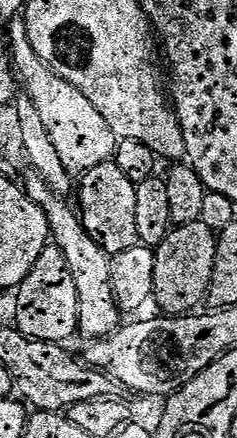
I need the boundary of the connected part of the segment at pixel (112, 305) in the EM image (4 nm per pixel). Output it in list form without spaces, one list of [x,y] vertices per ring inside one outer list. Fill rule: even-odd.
[[[27,173],[24,189],[29,198],[44,212],[50,225],[50,237],[53,245],[62,251],[64,260],[68,260],[68,272],[72,272],[72,281],[76,283],[76,300],[78,301],[78,334],[86,340],[105,338],[113,334],[120,325],[120,311],[110,283],[111,255],[105,254],[88,236],[81,217],[76,213],[75,207],[66,203],[65,197],[56,195],[44,184],[42,177],[36,173]]]

